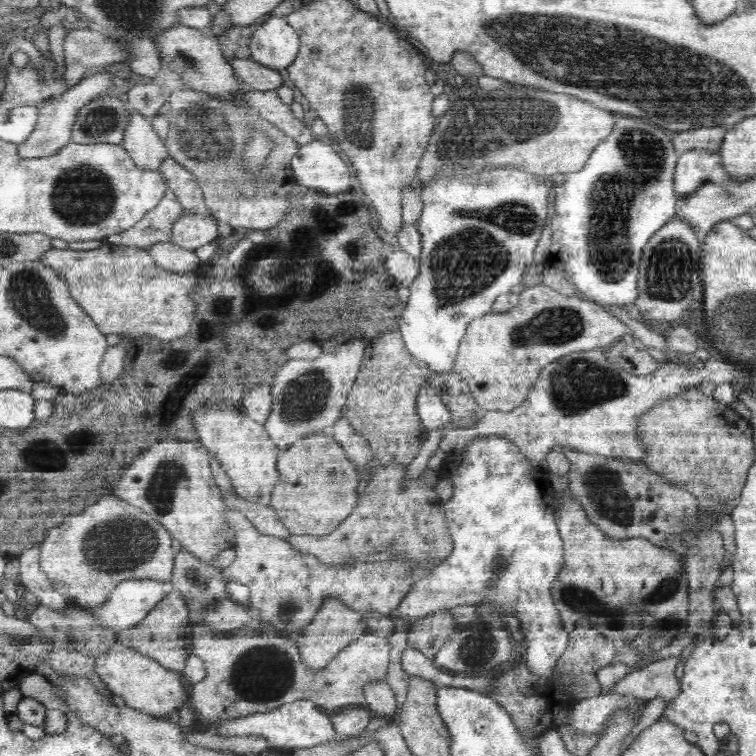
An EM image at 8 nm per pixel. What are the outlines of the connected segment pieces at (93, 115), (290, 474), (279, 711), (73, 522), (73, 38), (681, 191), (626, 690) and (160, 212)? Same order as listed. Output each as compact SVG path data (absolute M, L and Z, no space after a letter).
M115 93L102 94L83 106L77 114L71 130L71 142L76 144L122 144L125 139L126 127L132 119L128 104L118 99Z
M324 432L306 436L282 450L277 469L280 479L272 492L269 506L277 512L291 535L329 535L358 504L360 474L357 466L349 460L337 440Z
M295 702L286 704L285 707L276 708L270 712L262 712L260 715L246 716L244 719L233 719L232 722L222 722L214 727L220 736L254 735L264 737L268 744L287 750L295 748L310 748L314 745L338 738L332 724L330 715L319 710L313 703Z
M107 493L82 512L67 516L60 526L48 532L45 539L40 542L39 569L46 574L54 590L66 597L68 604L80 607L98 606L123 580L170 581L176 556L172 549L172 538L166 528L152 516Z
M75 29L66 34L63 42L66 71L66 87L79 84L89 68L104 68L124 64L129 51L120 50L111 39L102 36L96 29Z
M689 150L679 155L674 171L674 190L679 197L694 194L710 178L712 170L722 165L719 152Z
M666 658L654 661L644 668L636 668L628 676L624 676L614 688L610 688L608 693L613 696L636 696L637 698L665 699L667 704L680 691L680 679L676 677L674 671L678 666L680 658Z
M168 190L156 208L146 213L136 226L107 237L110 244L133 246L146 251L150 244L170 240L170 228L178 221L183 208L175 194Z

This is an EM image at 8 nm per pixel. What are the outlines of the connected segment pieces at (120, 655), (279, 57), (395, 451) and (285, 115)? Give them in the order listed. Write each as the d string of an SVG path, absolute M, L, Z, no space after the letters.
M121 642L114 643L105 653L95 658L95 669L115 698L151 718L168 717L178 707L190 702L189 690L185 688L180 673L167 669L153 657L144 656Z
M272 17L254 31L249 48L251 58L256 63L281 71L297 58L299 34L287 23L286 18Z
M391 329L372 340L356 382L345 404L343 415L371 446L378 464L410 464L424 442L426 432L415 411L415 399L429 367L415 359L404 344L401 333Z
M250 90L244 96L246 105L253 108L264 120L281 128L291 136L299 145L312 143L316 138L306 123L294 116L289 104L282 102L276 91L256 92Z

